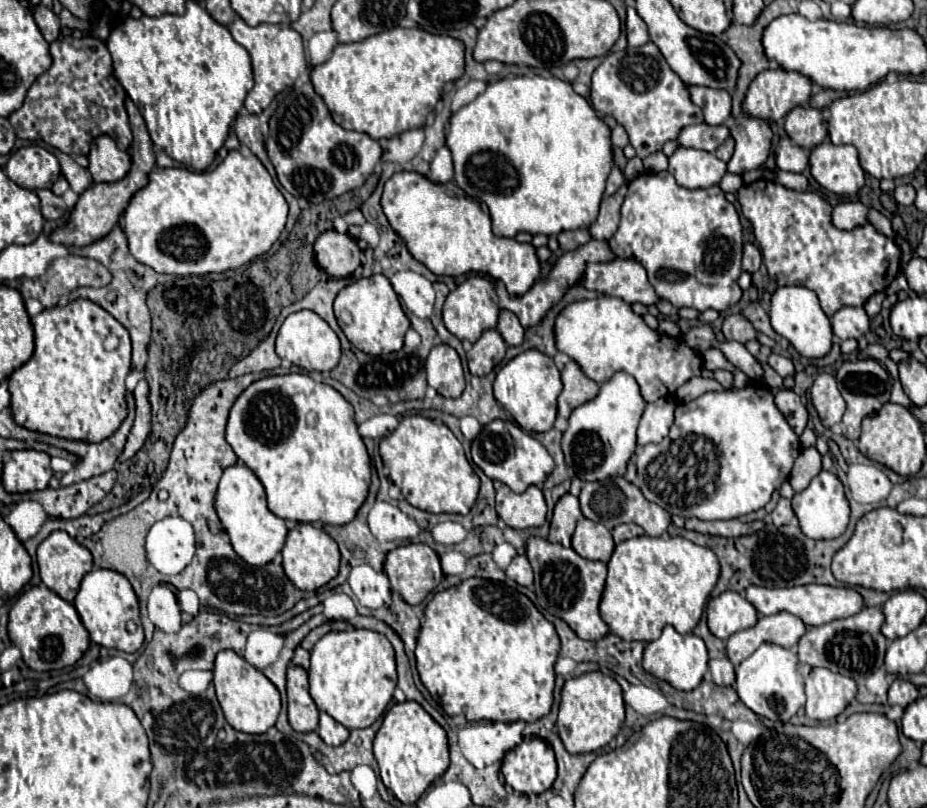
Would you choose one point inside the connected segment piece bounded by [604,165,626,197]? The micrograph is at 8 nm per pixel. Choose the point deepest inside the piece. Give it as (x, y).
(616, 180)

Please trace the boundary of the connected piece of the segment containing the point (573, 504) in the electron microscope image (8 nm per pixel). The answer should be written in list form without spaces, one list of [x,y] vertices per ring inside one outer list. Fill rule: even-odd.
[[[570,493],[562,495],[554,507],[548,541],[570,547],[570,537],[572,537],[576,521],[580,517],[582,517],[582,513],[580,513],[580,505],[578,505],[578,497],[574,497]]]

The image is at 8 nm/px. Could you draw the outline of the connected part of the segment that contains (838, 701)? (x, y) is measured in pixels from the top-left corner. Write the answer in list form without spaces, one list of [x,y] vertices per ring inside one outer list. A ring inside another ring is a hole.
[[[812,669],[806,677],[806,697],[806,715],[828,721],[840,715],[856,697],[856,683],[828,669]]]

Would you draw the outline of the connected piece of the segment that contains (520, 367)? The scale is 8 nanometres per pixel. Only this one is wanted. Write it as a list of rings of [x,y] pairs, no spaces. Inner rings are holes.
[[[528,349],[520,355],[516,355],[512,361],[508,361],[498,373],[494,381],[494,397],[496,401],[514,417],[514,421],[524,431],[548,431],[554,425],[556,419],[556,397],[562,389],[560,373],[552,361],[552,357]]]

